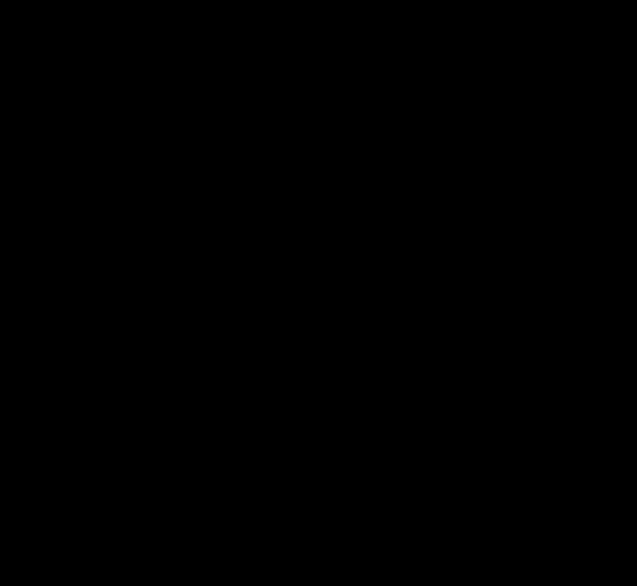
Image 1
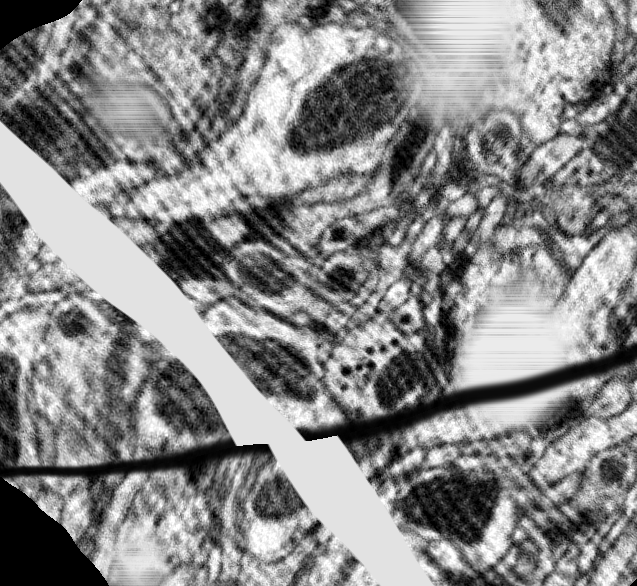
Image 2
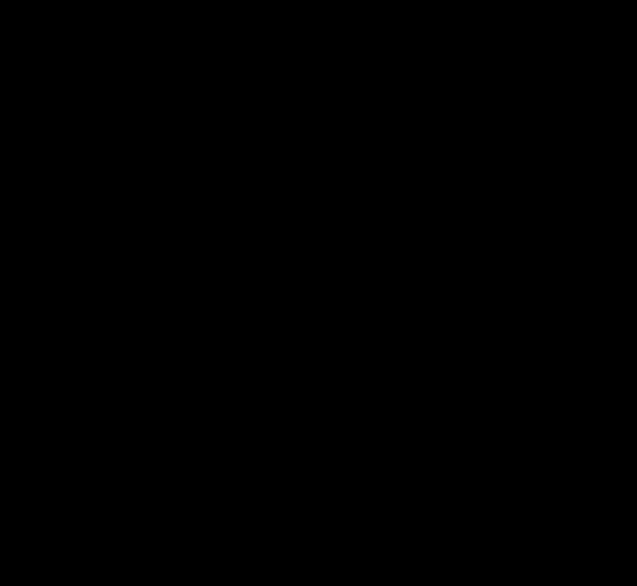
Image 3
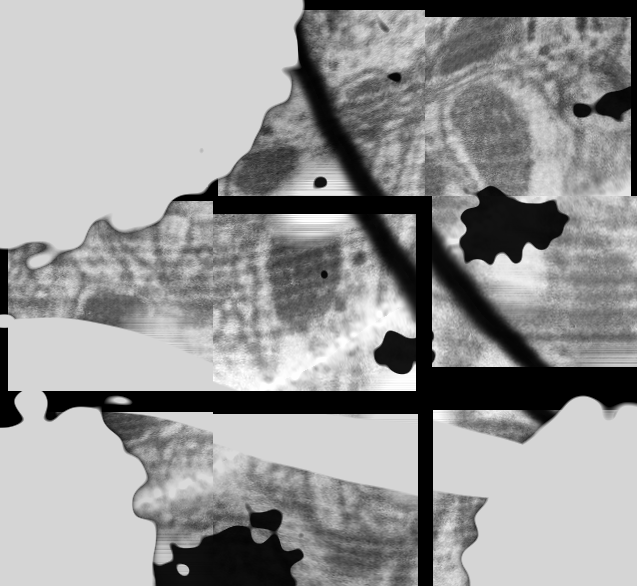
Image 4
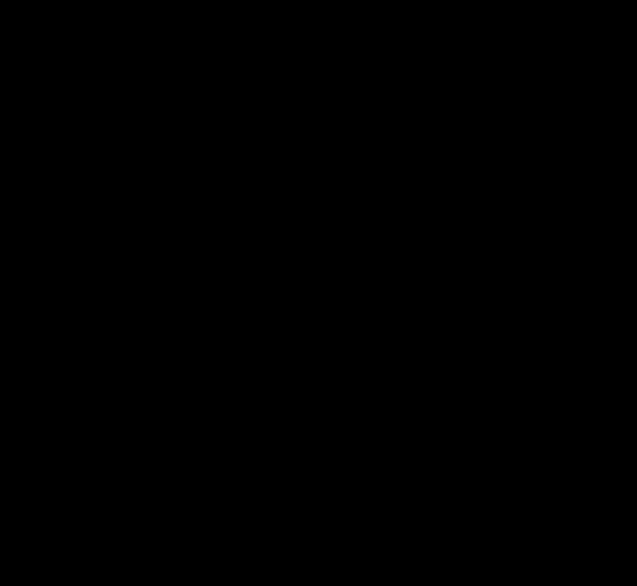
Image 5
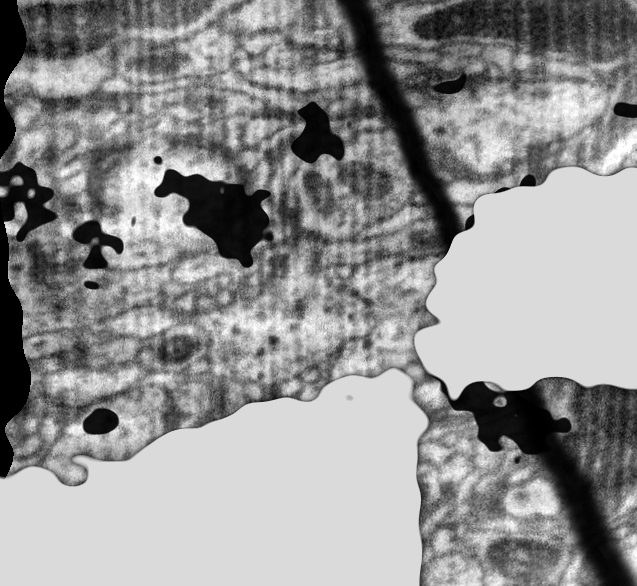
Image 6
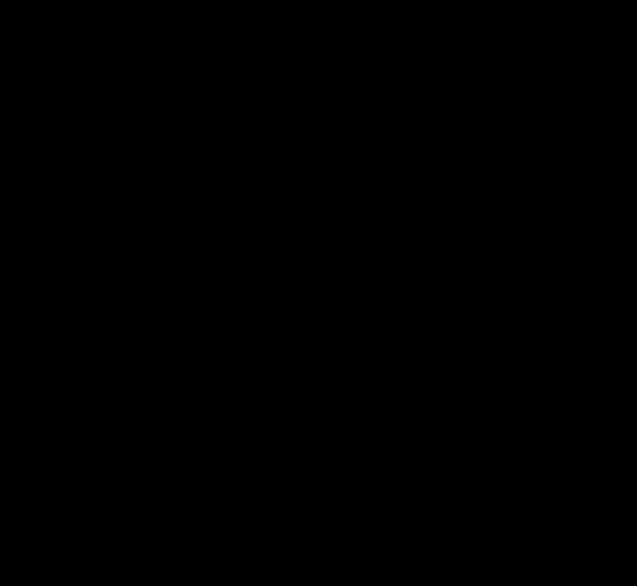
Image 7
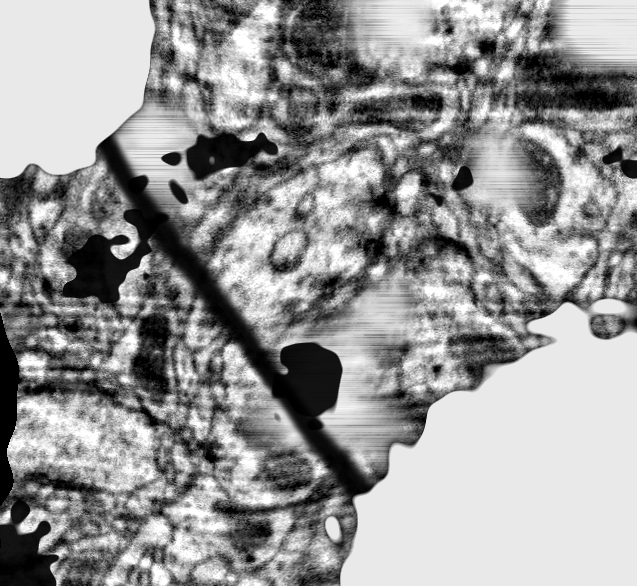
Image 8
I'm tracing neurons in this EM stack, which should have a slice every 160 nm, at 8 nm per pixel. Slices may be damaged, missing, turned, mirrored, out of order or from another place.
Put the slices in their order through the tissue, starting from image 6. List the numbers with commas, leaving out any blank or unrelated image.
6, 8, 2, 4

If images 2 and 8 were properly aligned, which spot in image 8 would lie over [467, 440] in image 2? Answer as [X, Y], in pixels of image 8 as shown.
[201, 333]

